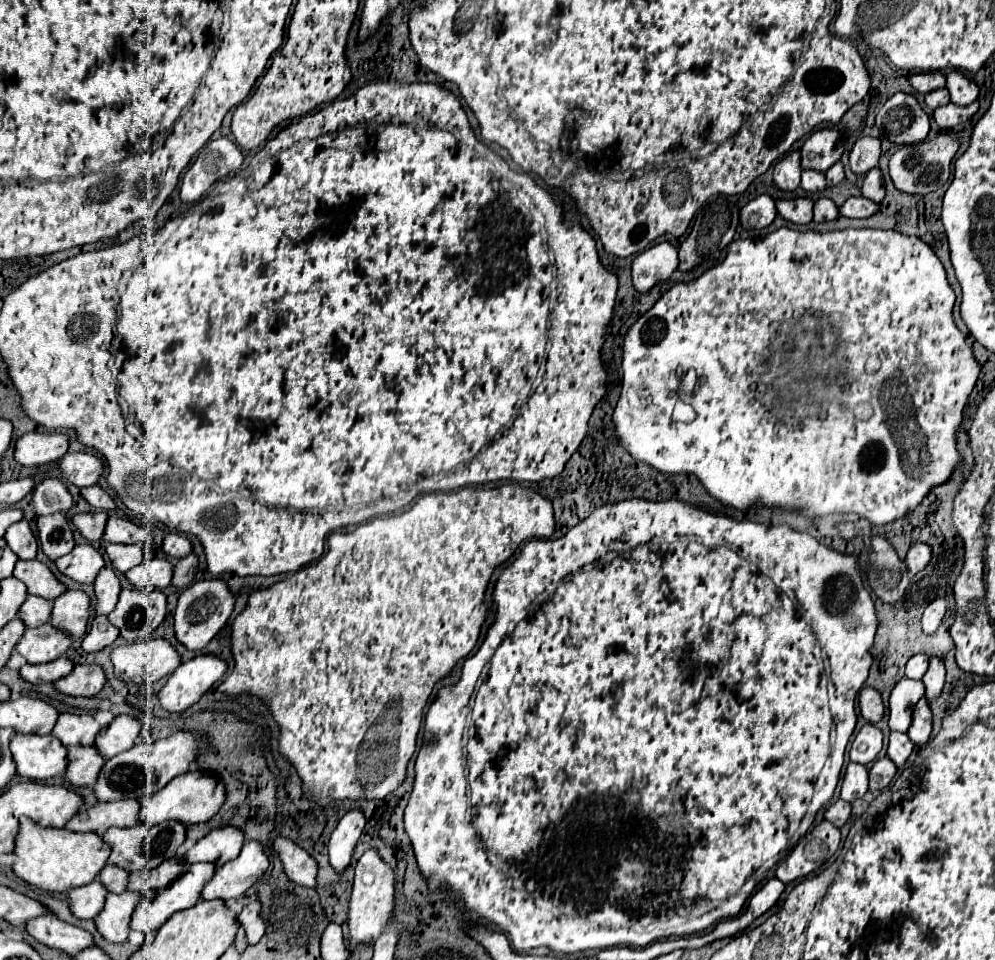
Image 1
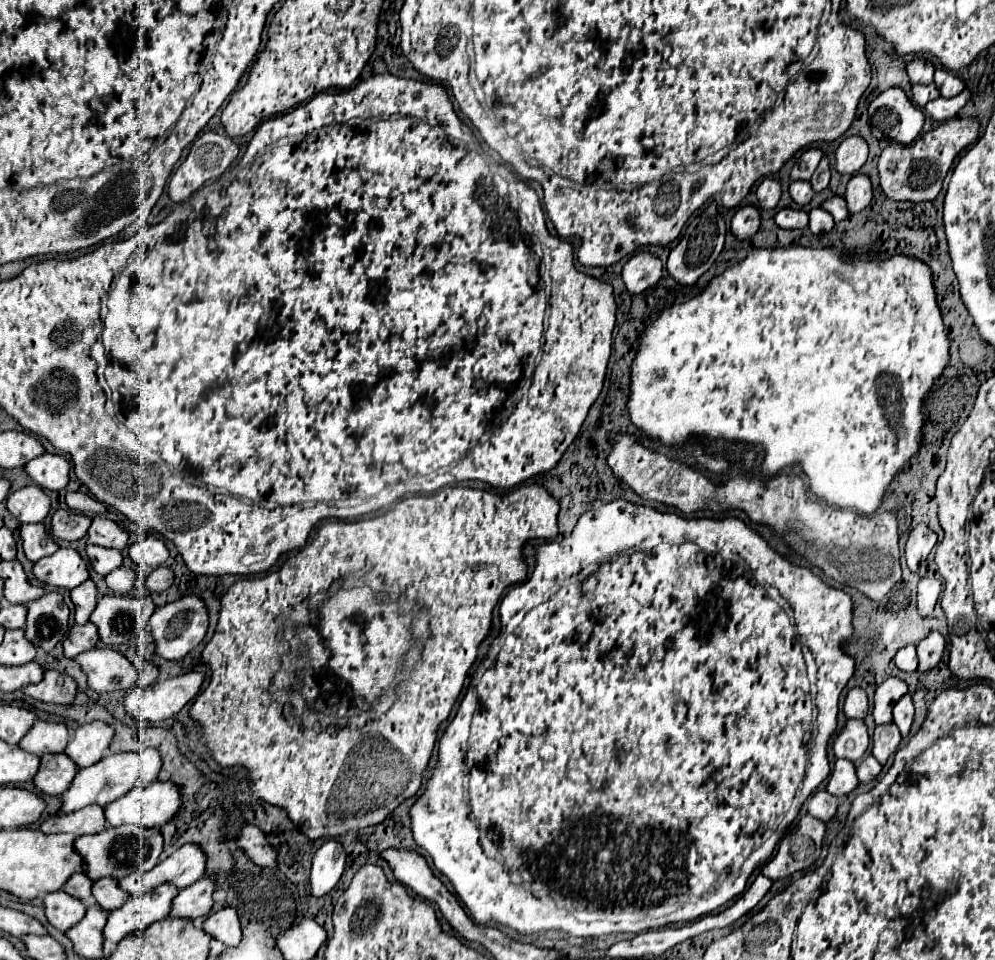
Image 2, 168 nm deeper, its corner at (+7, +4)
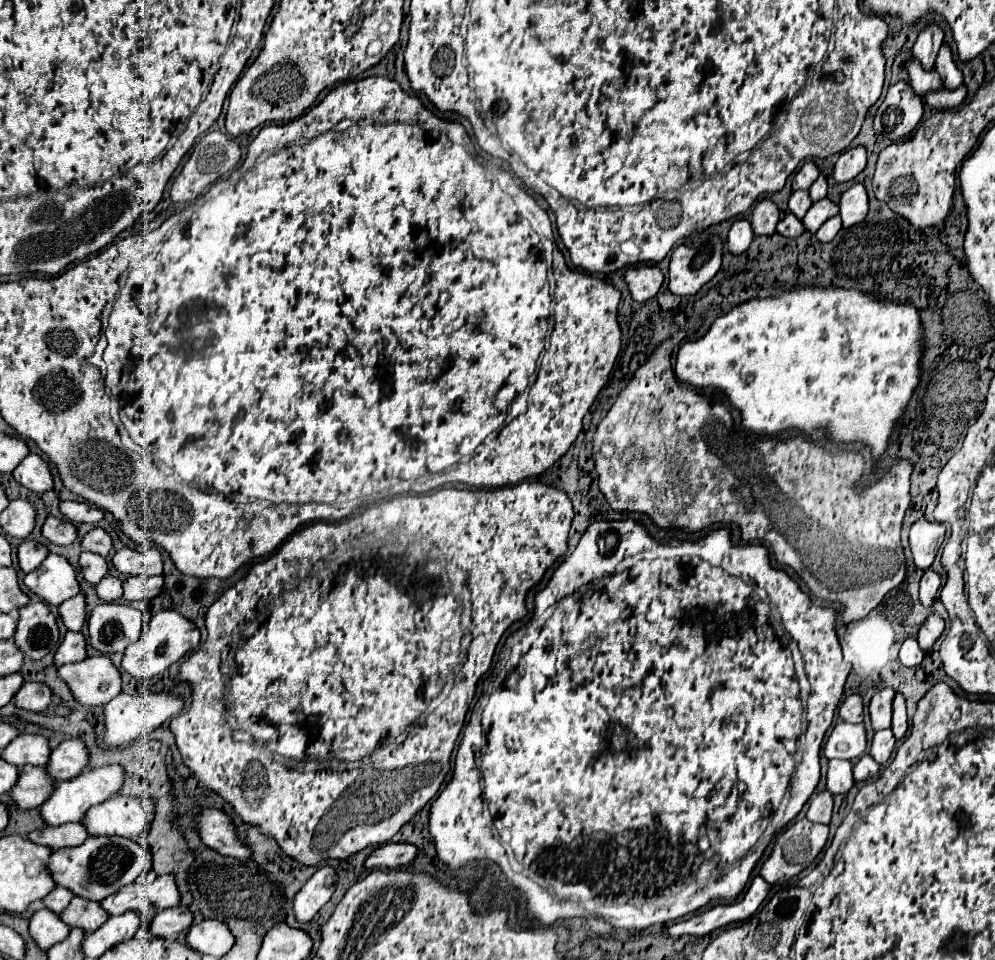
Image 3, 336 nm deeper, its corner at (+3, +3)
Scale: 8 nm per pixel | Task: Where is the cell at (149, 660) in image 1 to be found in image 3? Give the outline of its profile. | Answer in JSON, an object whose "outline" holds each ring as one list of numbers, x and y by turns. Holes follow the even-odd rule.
{"outline":[[106,654,66,664,58,670,58,674,70,686,74,698,88,706,104,706,122,692,120,672]]}

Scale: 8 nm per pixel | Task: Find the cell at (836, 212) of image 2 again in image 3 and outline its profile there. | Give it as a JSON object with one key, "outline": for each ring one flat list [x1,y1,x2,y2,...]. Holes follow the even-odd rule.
{"outline":[[822,198,810,206,810,210,802,218,802,222,804,222,806,230,816,232,820,228,820,224,826,222,826,218,832,218,836,214,838,214,838,204,834,204,830,198]]}

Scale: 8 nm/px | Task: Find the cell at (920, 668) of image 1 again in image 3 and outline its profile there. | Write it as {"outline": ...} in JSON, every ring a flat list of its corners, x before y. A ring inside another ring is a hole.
{"outline":[[916,638,904,640,904,644,902,644,902,648,900,648,900,662,902,662,904,666,912,668,912,666,918,666,922,660,924,660,924,652,920,650]]}

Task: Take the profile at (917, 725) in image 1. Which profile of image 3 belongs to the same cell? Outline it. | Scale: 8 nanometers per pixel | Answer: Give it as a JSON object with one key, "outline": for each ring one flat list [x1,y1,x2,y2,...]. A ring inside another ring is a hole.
{"outline":[[902,694,894,696,894,718,892,718,892,732,894,736,900,740,904,738,906,730,908,730,908,716,906,716,906,700]]}

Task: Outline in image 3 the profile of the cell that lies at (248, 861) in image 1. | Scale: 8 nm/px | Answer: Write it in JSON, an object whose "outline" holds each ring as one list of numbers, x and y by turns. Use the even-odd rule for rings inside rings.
{"outline":[[180,904,174,908,166,908,166,912,158,912,152,920,152,924,148,928,141,926,136,932,134,938,146,938,150,934,154,936,164,936,167,940,176,940,180,932,188,930,192,926,194,920,194,912]]}

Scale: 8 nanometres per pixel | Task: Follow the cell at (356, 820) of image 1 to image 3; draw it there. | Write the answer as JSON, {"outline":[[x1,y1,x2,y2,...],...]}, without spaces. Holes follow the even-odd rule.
{"outline":[[322,866,318,872,304,884,304,888,294,898,294,914,298,922,312,920,318,910,332,898,338,882,334,866]]}

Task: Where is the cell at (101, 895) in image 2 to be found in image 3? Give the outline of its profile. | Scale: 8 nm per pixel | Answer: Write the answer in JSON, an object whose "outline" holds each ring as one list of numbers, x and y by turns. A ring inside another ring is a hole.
{"outline":[[74,896,70,906,60,914,60,918,72,928,80,926,86,932,94,932,110,918,110,914,102,912,102,904,98,900,82,900,80,896]]}

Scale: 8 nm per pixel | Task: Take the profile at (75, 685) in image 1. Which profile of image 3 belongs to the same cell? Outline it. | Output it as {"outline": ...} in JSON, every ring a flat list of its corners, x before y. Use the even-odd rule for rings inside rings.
{"outline":[[26,682,16,694,16,706,32,712,44,712,52,704,52,690,42,682]]}

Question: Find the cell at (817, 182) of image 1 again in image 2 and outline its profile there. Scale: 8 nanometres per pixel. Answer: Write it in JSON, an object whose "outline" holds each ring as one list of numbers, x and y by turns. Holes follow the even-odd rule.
{"outline":[[792,181,790,183,790,197,792,197,792,201,796,203,796,205,808,205,810,203,810,199,814,197,814,191,812,191,812,187,810,187,810,183,808,181,802,181,802,183,798,183,798,181]]}

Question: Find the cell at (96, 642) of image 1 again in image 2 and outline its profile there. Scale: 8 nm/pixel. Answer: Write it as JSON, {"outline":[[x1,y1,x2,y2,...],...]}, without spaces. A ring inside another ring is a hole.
{"outline":[[92,623,86,625,74,625,68,633,68,637,64,639,64,655,66,657,74,657,82,651,90,651,92,647,96,647,98,643,98,629]]}

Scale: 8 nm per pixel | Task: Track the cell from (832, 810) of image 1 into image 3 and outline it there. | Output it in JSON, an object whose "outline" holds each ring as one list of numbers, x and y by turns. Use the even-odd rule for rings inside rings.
{"outline":[[822,790,822,792,816,794,816,798,810,802,810,808,808,808,806,818,812,820,812,822,828,824,828,822,830,822,830,816,832,816,832,808,834,808,832,794,830,794,828,790]]}

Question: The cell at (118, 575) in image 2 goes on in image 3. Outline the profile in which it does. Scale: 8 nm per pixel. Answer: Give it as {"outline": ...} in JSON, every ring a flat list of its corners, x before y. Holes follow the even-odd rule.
{"outline":[[106,576,100,584,96,584,96,592,104,602,114,602,122,598,122,580,116,576]]}

